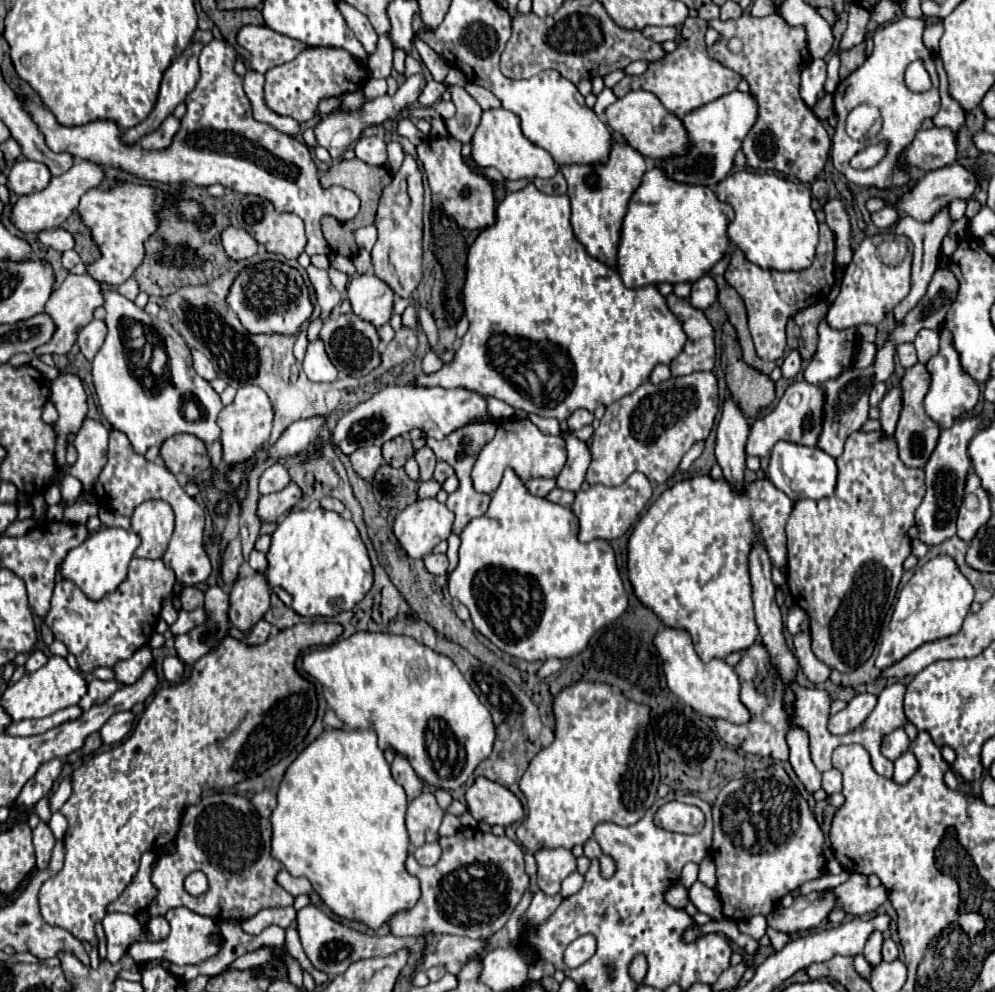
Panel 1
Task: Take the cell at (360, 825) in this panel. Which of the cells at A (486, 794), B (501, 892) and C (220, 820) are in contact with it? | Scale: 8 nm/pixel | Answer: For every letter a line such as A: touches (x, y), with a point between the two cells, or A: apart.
A: apart
B: touches (419, 888)
C: touches (270, 845)

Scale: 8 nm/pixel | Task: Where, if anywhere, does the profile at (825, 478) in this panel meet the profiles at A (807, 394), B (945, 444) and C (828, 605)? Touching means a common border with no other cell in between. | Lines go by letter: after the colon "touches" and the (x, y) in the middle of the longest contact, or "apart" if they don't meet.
A: touches (790, 442)
B: apart
C: touches (827, 496)

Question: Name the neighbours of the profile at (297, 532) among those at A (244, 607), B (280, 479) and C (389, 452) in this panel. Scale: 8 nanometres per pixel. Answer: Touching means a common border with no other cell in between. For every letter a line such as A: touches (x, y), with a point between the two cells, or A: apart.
A: touches (267, 582)
B: apart
C: apart

